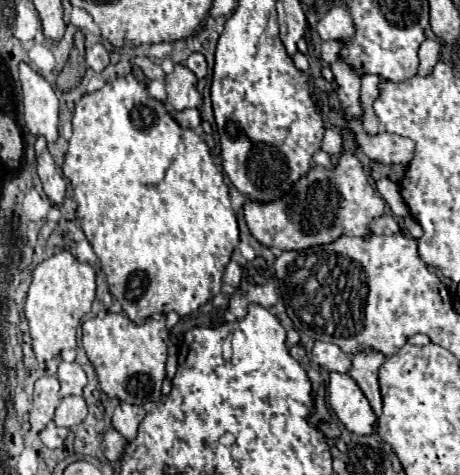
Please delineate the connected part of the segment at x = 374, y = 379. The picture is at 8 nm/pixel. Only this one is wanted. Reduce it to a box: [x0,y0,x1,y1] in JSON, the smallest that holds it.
[350,351,386,429]

